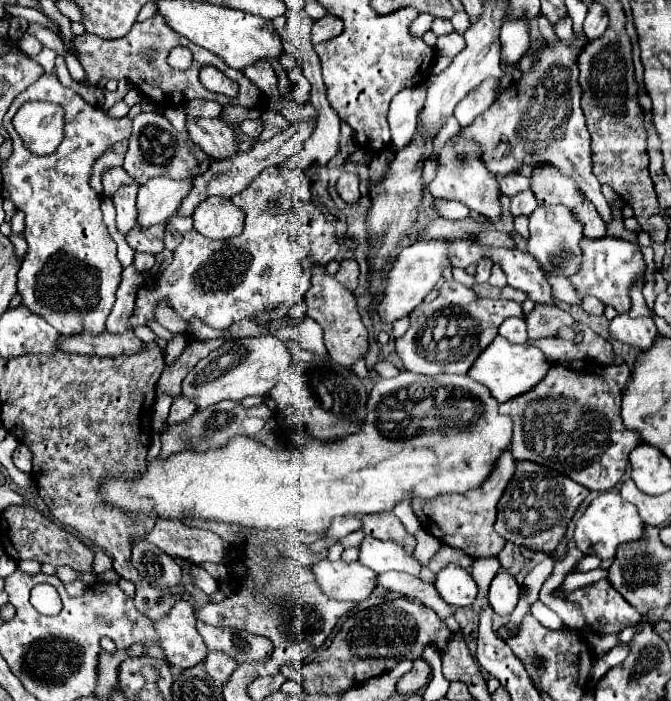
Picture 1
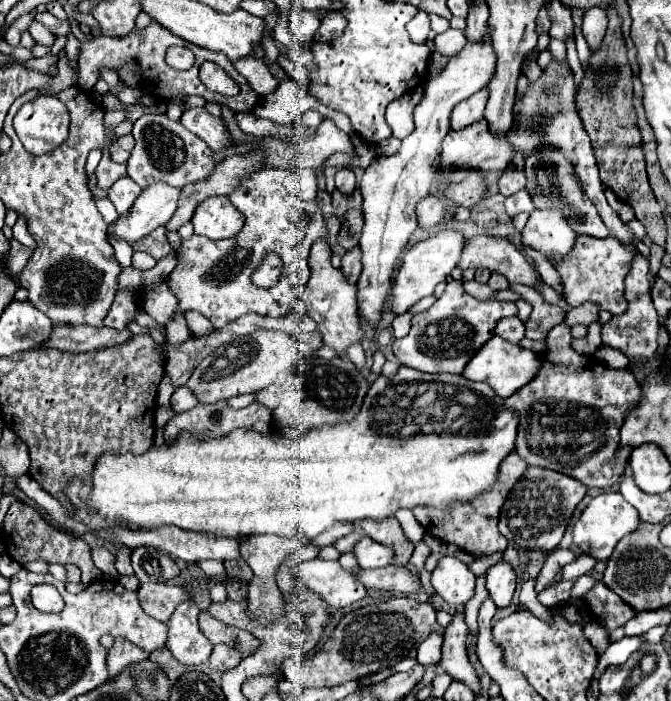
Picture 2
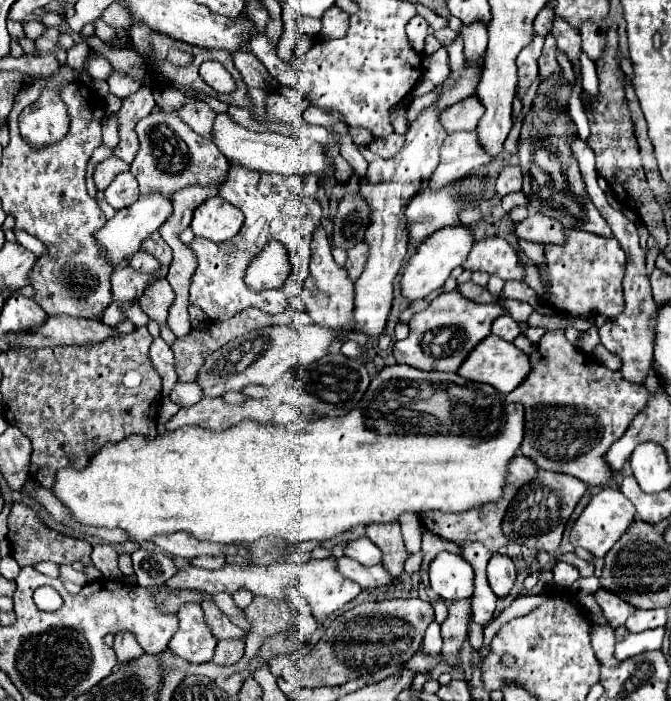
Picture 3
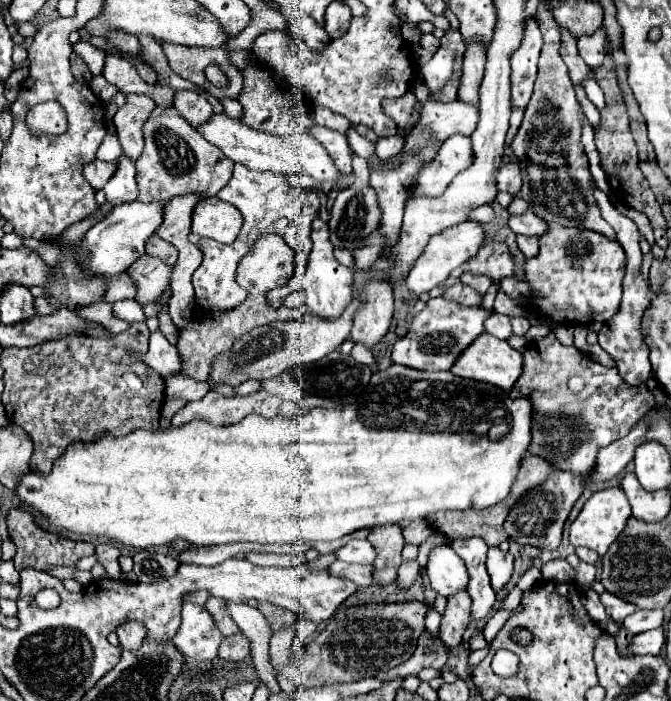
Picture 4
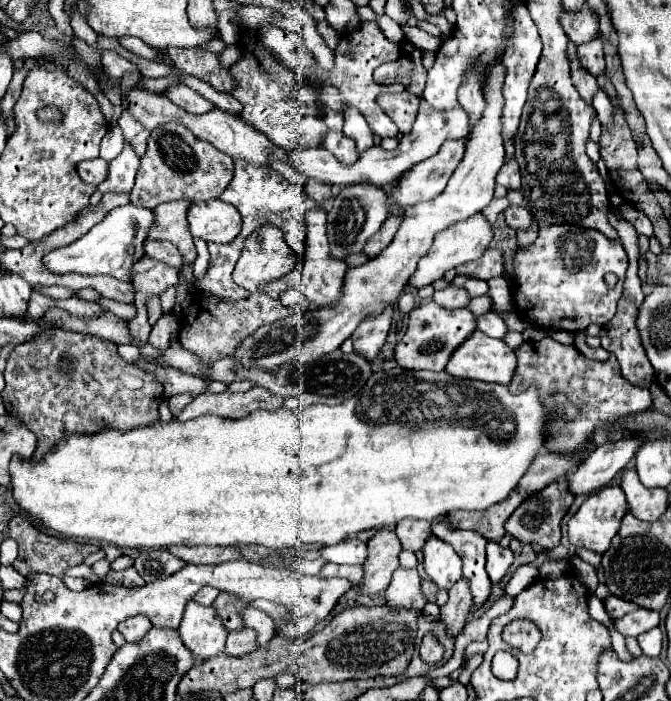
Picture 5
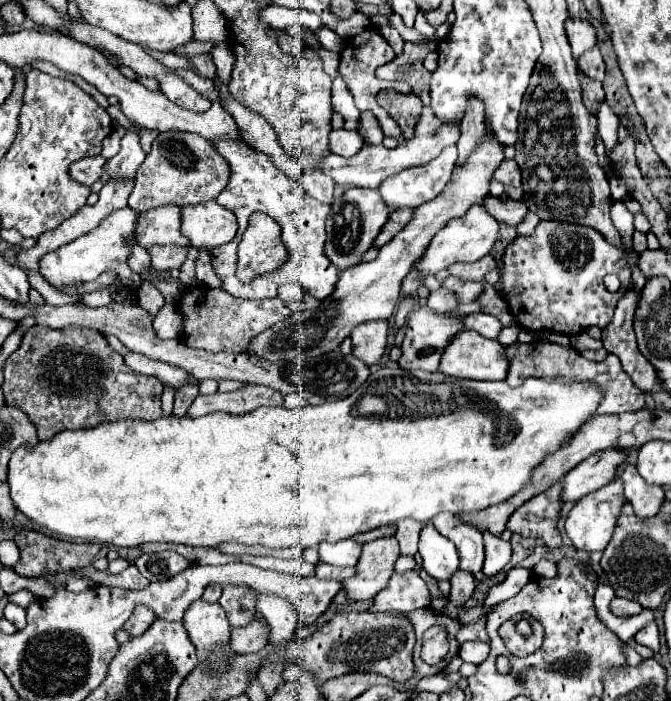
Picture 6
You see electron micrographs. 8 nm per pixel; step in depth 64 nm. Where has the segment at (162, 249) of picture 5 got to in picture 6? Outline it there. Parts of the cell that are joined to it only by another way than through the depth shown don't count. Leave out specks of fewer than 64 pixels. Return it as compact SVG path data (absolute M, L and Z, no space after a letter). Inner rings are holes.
M152 246L148 248L152 256L152 266L156 270L170 270L170 268L180 268L186 260L188 248L180 246Z

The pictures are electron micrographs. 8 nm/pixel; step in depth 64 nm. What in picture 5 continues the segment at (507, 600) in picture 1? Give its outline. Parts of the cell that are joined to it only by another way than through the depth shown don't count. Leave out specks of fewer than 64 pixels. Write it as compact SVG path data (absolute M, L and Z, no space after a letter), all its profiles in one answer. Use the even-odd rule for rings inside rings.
M488 542L486 546L486 572L490 576L492 582L500 582L508 568L512 566L512 550L510 548L502 548L498 542Z

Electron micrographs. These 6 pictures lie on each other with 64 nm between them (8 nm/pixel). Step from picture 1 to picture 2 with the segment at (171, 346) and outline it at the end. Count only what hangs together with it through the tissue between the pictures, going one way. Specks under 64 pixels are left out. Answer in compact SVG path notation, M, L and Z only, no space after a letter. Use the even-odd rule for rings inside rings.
M176 312L172 322L166 326L166 340L170 346L178 346L188 338L190 338L190 330L186 326L186 318L184 318L184 314Z

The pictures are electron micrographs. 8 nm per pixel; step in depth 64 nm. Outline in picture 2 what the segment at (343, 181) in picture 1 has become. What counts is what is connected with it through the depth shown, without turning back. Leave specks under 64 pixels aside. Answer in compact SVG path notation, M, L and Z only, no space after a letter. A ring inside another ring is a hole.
M342 168L336 172L336 188L346 194L346 196L352 196L354 190L356 190L356 176L350 168Z

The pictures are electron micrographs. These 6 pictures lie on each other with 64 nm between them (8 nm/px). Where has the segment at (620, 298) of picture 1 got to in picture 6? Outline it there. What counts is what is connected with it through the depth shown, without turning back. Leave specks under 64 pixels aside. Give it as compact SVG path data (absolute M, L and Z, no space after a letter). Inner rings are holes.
M540 222L532 236L518 236L504 252L502 292L510 312L520 328L532 332L580 334L590 326L604 328L614 314L616 302L624 296L630 282L628 252L612 246L594 228L568 222ZM606 274L616 274L622 282L616 294L610 294L602 282Z

